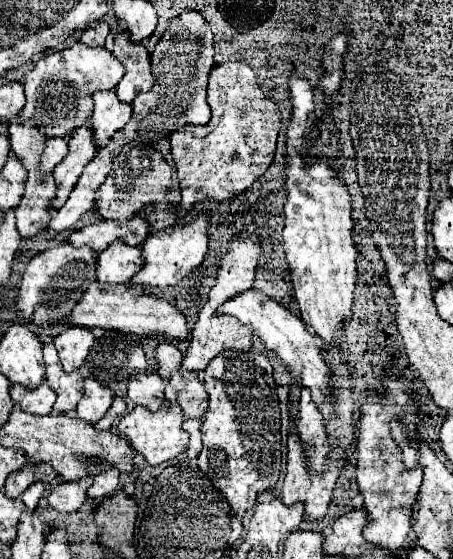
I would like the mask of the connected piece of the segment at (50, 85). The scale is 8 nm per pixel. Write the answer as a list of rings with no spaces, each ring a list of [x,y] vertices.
[[[76,41],[68,49],[42,57],[26,75],[26,105],[18,117],[38,123],[46,131],[46,137],[72,135],[72,131],[84,125],[92,115],[92,93],[98,89],[114,89],[122,75],[122,63],[106,47],[90,47]]]

